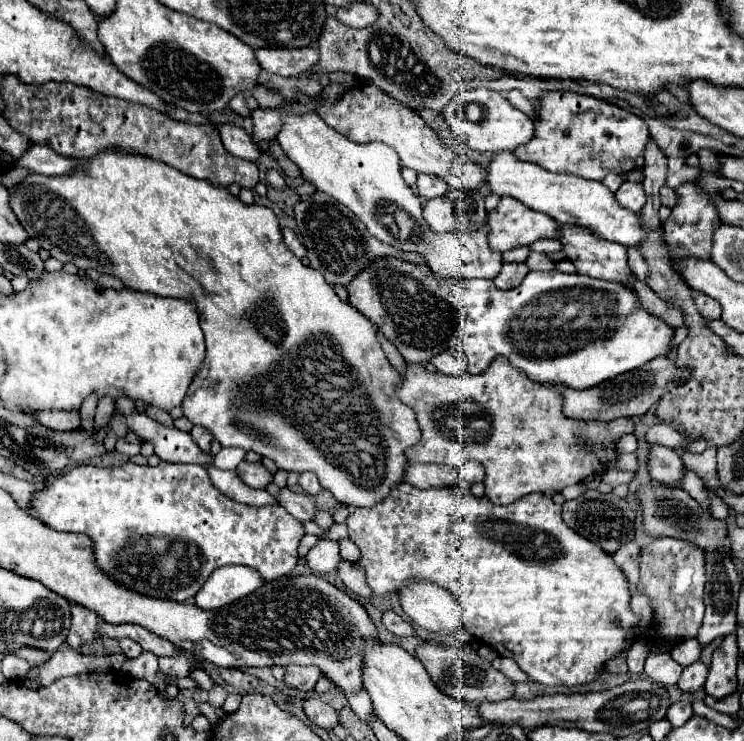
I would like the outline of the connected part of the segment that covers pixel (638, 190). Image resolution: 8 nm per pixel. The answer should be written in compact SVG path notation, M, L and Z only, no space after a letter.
M622 183L620 189L616 191L616 201L620 203L620 207L636 213L646 203L646 195L644 195L642 185L638 185L638 183Z

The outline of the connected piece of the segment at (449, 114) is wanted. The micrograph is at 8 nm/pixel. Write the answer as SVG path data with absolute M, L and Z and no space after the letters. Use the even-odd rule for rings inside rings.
M484 87L470 89L470 91L462 91L456 97L452 97L448 101L448 105L444 107L442 117L444 117L444 121L450 127L450 131L456 137L460 137L470 149L480 151L480 153L484 153L484 151L494 153L494 151L500 151L500 149L512 151L514 147L518 147L522 143L528 143L532 139L532 135L534 135L532 119L528 115L524 115L522 111L518 111L516 107L512 107L502 93L496 93L496 91L490 91L490 89L484 89ZM466 103L476 103L480 107L480 111L482 111L482 119L480 121L472 123L472 121L468 121L464 117L462 107Z

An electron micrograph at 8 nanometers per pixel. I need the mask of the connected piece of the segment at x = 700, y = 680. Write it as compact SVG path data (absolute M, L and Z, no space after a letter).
M696 661L688 667L684 667L682 677L678 681L678 687L682 691L698 691L704 687L706 683L706 675L708 675L708 667L702 661Z

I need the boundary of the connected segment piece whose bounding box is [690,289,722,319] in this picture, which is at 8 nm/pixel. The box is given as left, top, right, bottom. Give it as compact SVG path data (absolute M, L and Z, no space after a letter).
M690 289L690 291L692 291L694 303L696 303L698 311L702 313L702 317L708 317L708 319L720 319L722 307L720 307L720 303L716 303L716 299L710 299L710 295L704 295L702 291L696 291L696 289Z

